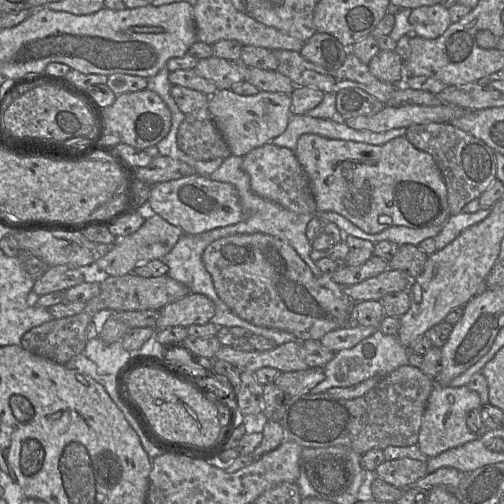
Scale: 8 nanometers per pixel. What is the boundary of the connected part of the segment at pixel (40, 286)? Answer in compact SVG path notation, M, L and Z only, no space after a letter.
M66 265L49 266L47 271L33 285L33 291L39 296L67 289L84 282L79 268Z

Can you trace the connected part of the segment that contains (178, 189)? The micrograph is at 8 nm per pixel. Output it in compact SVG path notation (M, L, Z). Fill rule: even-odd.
M198 174L153 185L148 202L157 215L161 216L170 224L181 228L184 234L197 235L205 233L216 228L236 224L243 218L238 193L233 185L218 182L208 176Z

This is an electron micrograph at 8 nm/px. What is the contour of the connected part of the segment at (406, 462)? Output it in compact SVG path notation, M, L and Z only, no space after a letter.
M411 458L385 461L376 469L378 477L386 483L402 490L407 489L427 474L427 462Z

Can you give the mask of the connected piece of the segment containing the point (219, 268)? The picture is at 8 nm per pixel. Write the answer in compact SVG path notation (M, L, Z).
M254 233L220 238L206 247L202 261L219 298L234 314L253 325L291 333L299 341L320 341L325 334L354 324L353 308L356 302L345 295L337 297L322 287L295 249L275 236Z

